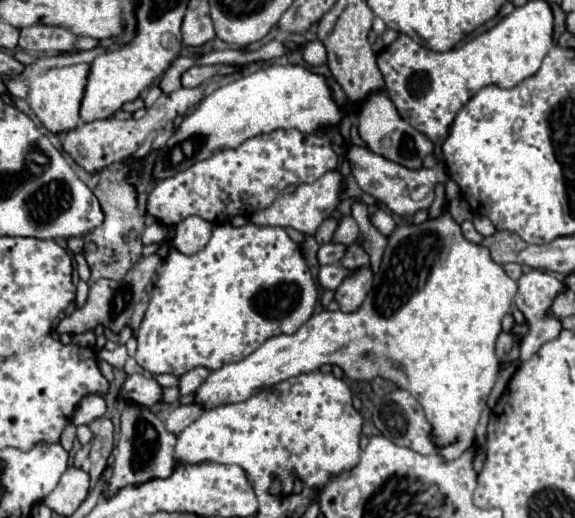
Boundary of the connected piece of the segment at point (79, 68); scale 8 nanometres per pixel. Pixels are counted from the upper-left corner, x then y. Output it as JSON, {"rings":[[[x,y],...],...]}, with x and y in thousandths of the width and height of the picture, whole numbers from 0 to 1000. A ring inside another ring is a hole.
{"rings":[[[132,124],[122,131],[94,131],[83,139],[73,139],[56,151],[52,178],[49,178],[49,201],[63,228],[94,259],[108,259],[118,251],[129,251],[139,236],[139,193],[146,181],[146,162],[153,147],[150,124]]]}

